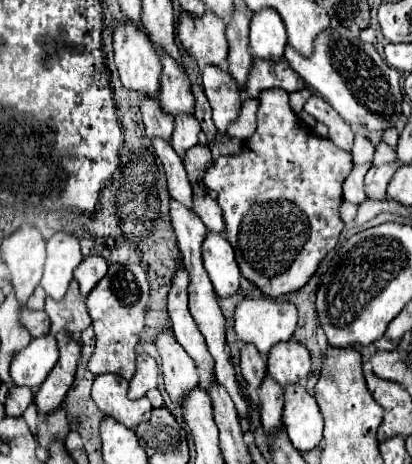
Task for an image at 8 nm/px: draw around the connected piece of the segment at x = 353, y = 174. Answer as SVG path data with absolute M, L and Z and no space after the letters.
M372 163L354 165L354 169L350 171L350 175L344 181L344 201L350 201L350 203L358 205L360 201L366 199L366 193L364 193L364 175L366 175L366 171L370 167L372 167Z

